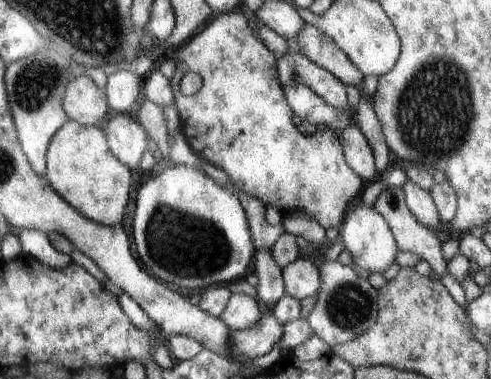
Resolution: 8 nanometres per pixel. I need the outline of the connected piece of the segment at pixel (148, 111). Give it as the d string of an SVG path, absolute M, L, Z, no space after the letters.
M146 98L143 104L138 107L136 117L143 123L149 135L158 143L164 157L167 158L170 157L171 143L168 141L170 133L168 133L168 121L166 121L164 113L166 111L160 104Z

